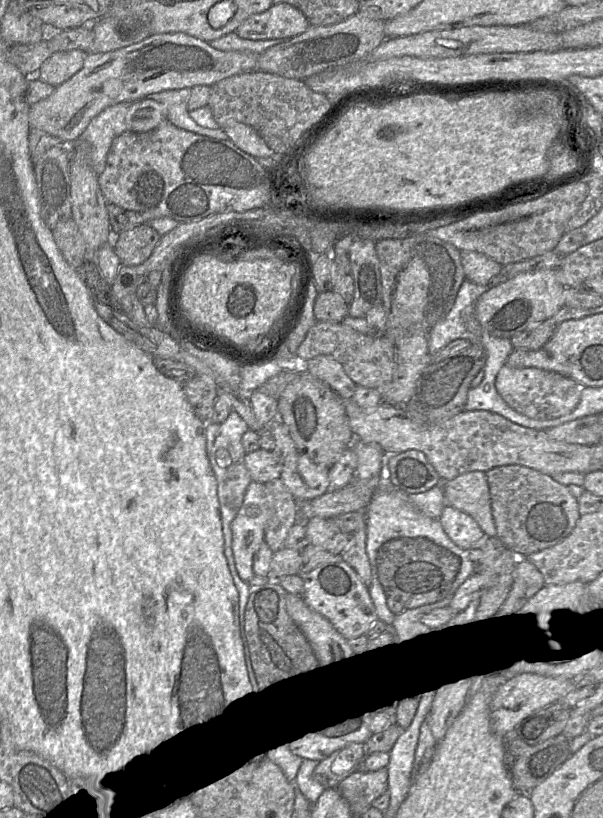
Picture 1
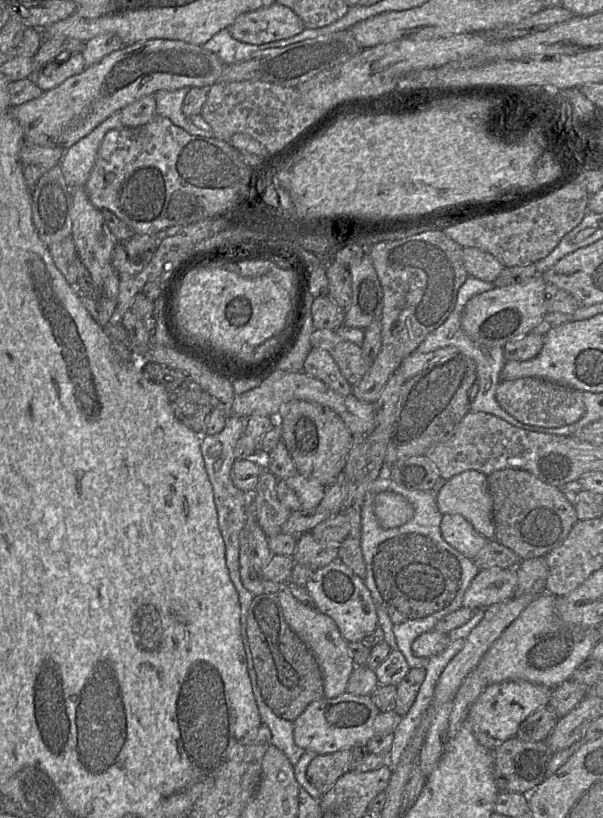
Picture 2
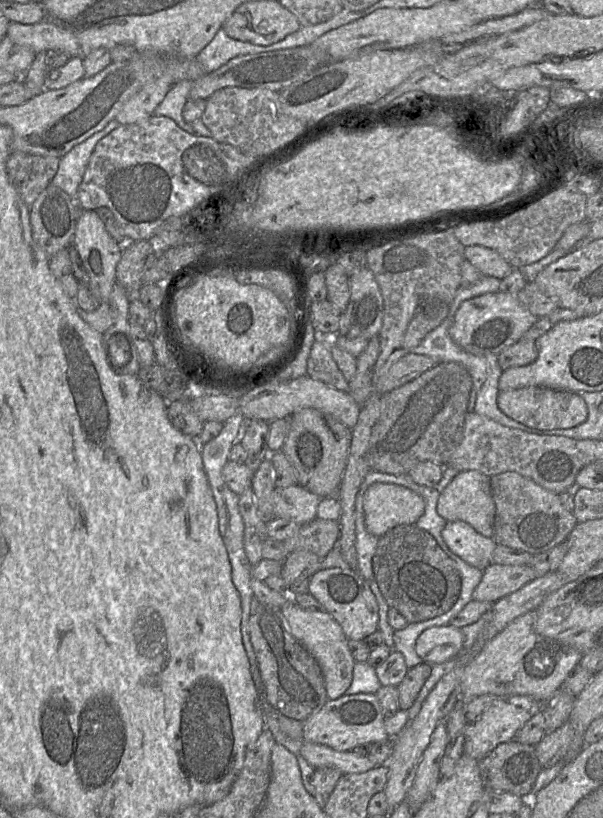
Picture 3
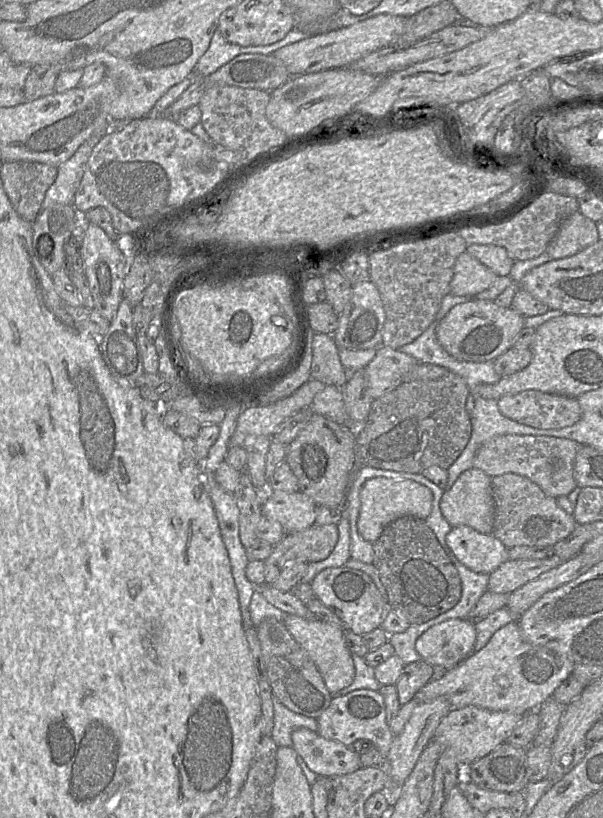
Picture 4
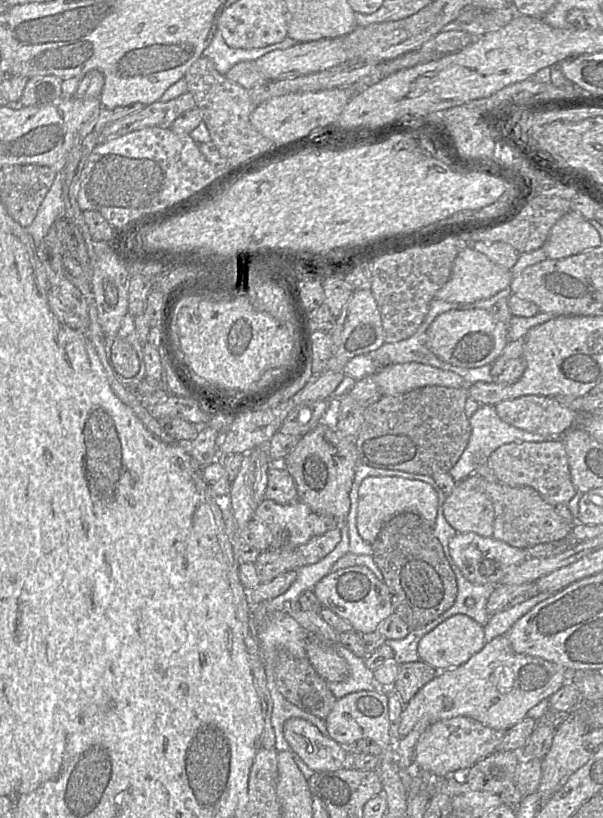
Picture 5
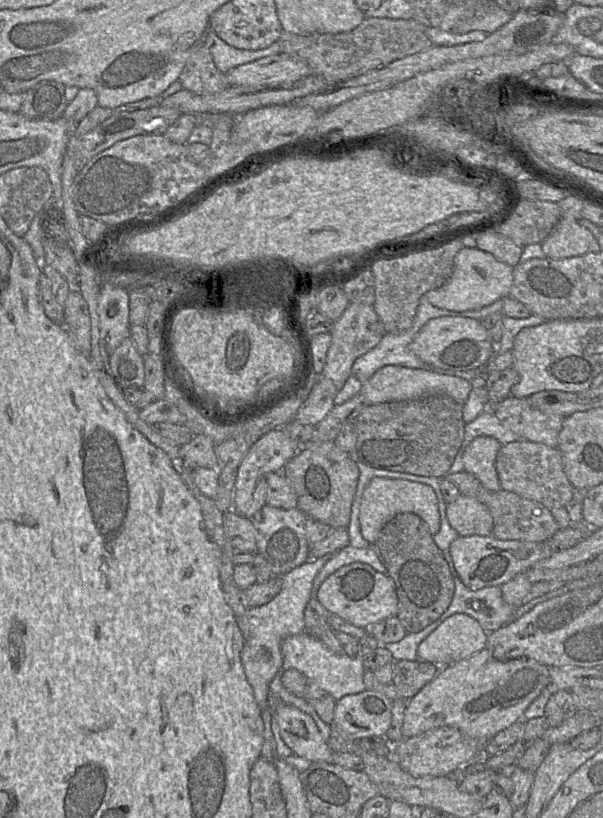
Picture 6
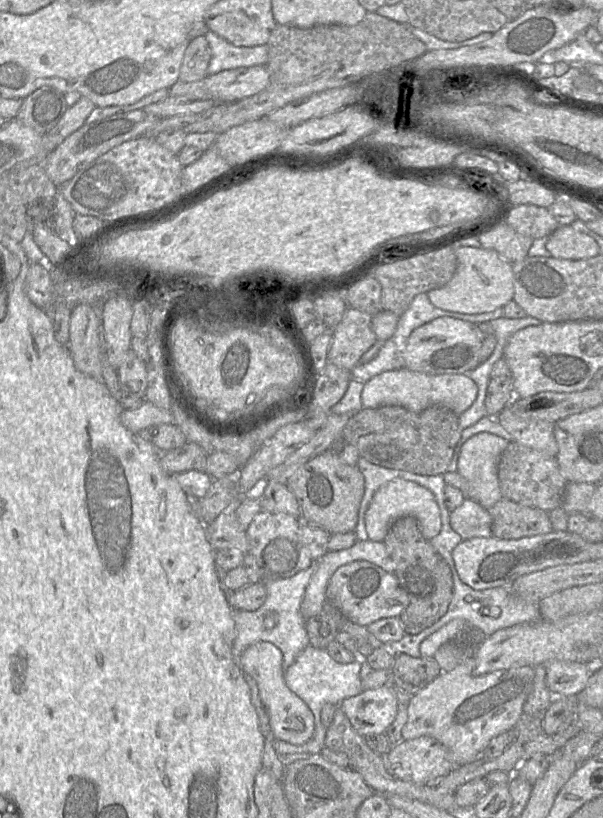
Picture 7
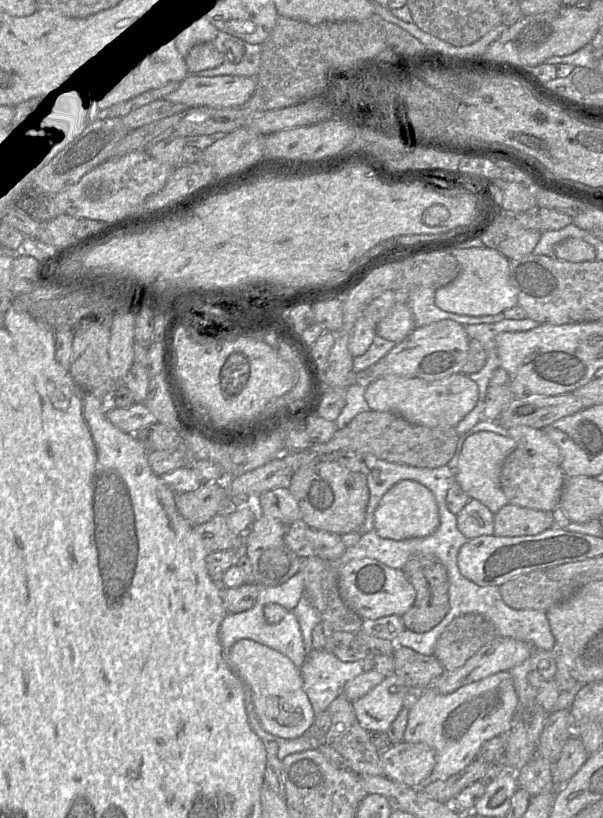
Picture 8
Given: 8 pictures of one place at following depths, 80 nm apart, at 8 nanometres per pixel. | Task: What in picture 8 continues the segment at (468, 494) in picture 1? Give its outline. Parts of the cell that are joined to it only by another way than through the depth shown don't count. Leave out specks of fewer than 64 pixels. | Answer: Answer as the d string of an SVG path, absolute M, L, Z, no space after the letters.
M470 499L457 514L457 527L469 540L479 536L494 536L494 514L476 499Z

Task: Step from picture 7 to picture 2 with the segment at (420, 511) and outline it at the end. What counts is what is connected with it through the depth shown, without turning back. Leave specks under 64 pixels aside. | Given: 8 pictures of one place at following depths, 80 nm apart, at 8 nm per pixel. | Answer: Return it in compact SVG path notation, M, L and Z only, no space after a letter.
M384 491L375 498L375 515L381 527L392 529L411 521L415 515L415 509L404 496Z

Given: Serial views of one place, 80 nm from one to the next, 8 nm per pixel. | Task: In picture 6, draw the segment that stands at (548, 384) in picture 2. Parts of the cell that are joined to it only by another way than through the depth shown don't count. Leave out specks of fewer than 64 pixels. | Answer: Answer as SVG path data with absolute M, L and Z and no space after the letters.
M509 396L492 405L499 421L525 441L558 448L558 435L564 416L544 413L530 405L526 398Z

